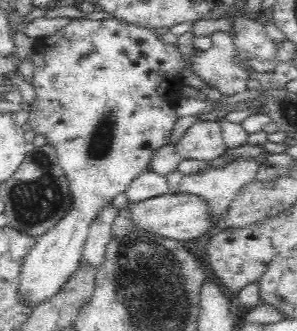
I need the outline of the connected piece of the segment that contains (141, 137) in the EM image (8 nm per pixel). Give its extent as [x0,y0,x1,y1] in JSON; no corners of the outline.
[17,18,249,310]

